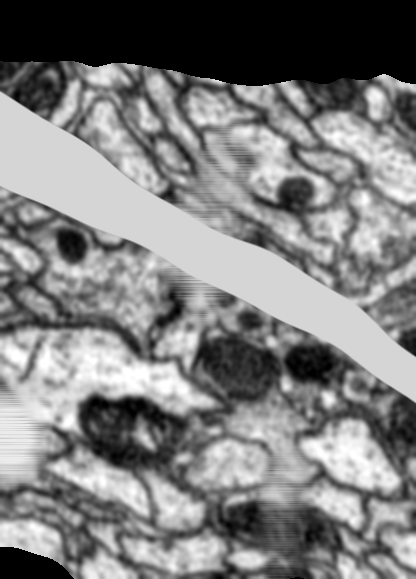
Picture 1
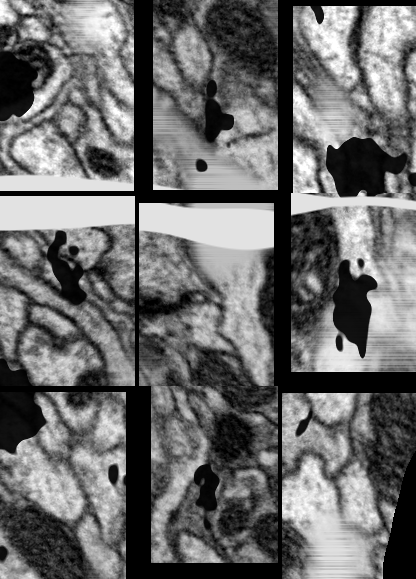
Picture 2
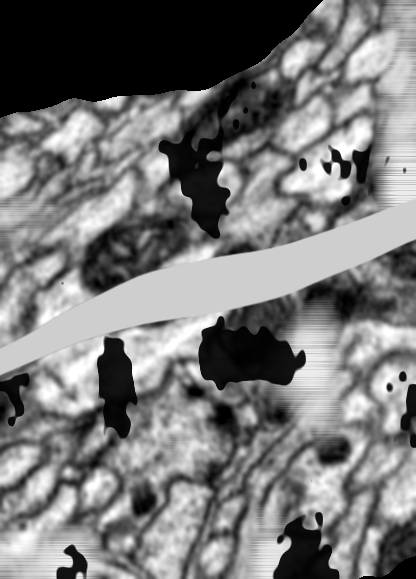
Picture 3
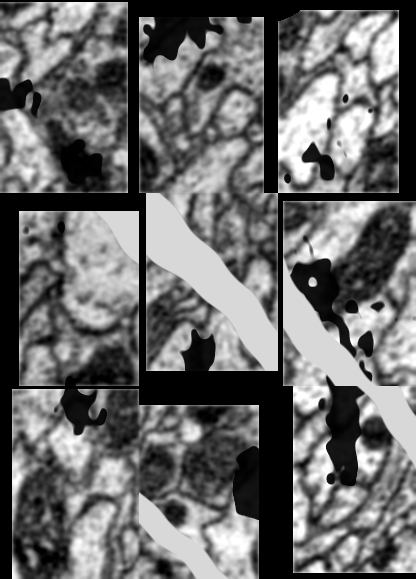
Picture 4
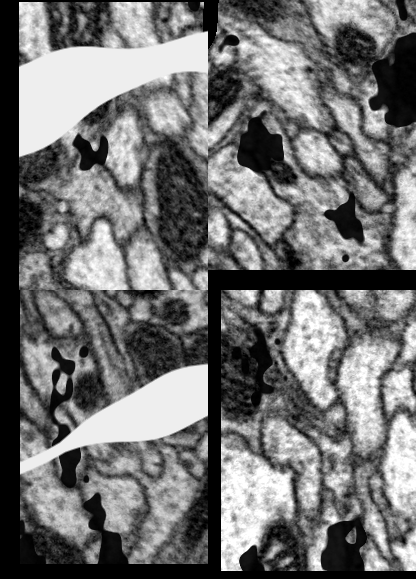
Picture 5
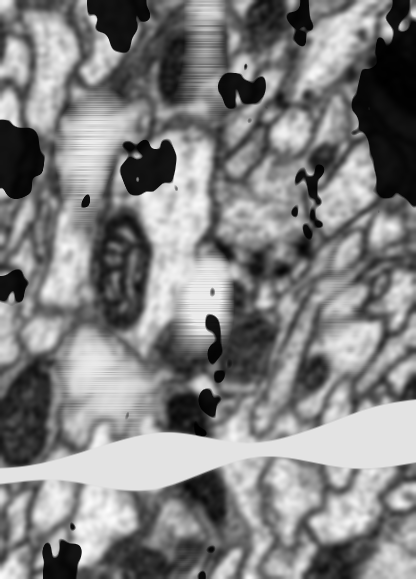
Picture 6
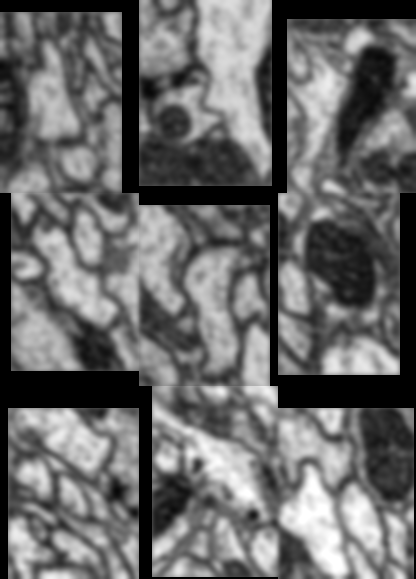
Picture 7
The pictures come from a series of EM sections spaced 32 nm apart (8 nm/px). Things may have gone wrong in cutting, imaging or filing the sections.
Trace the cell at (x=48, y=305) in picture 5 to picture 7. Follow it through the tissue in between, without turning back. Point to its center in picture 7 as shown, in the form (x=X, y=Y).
(x=73, y=550)

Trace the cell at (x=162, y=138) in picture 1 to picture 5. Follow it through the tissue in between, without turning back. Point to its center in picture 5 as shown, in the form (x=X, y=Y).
(x=243, y=247)

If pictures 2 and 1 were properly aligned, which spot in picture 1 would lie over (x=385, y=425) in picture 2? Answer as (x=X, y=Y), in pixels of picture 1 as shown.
(x=276, y=516)

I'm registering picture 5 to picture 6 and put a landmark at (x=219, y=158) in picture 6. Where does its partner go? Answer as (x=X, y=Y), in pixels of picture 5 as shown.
(x=391, y=195)

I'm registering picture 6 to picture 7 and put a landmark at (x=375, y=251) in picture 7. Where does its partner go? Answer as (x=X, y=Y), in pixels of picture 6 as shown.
(x=158, y=55)

